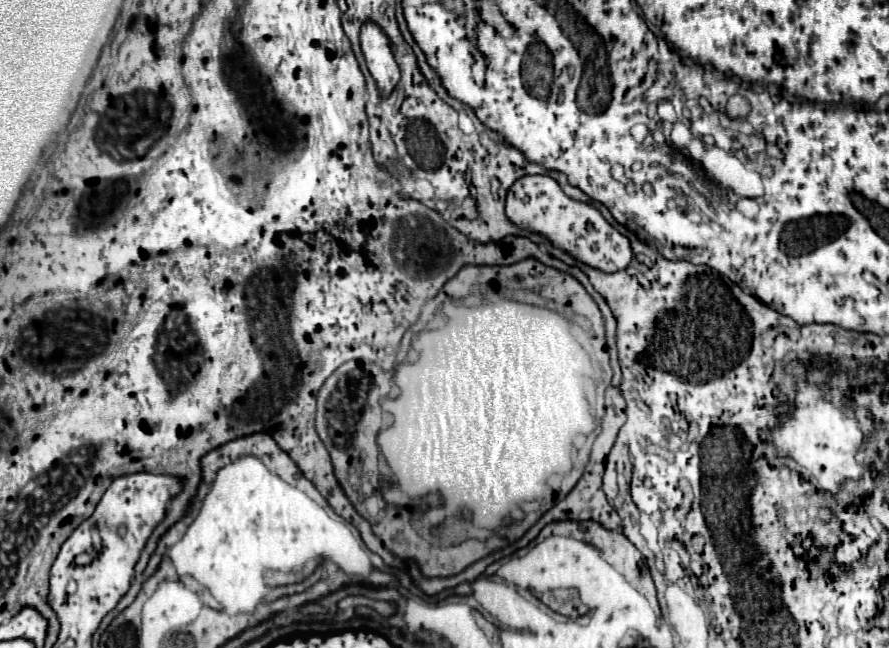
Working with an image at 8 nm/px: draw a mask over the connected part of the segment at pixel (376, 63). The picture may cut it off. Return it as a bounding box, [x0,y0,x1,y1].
[361,20,401,94]

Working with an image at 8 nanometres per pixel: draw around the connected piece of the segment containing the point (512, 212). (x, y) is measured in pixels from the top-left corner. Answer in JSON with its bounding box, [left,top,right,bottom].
[507,174,633,272]

